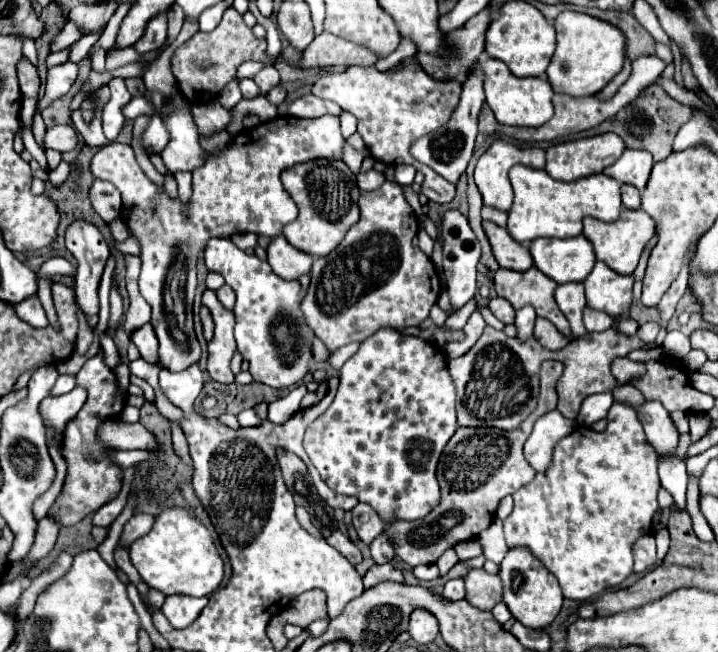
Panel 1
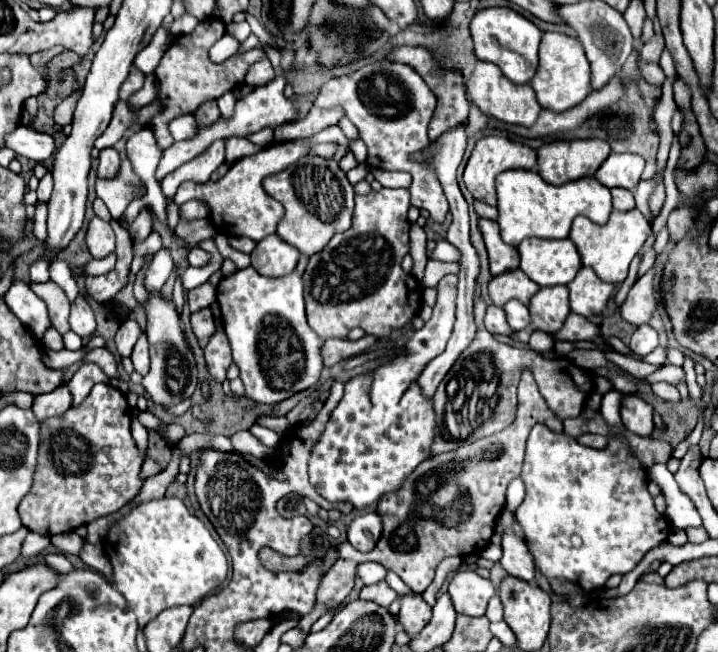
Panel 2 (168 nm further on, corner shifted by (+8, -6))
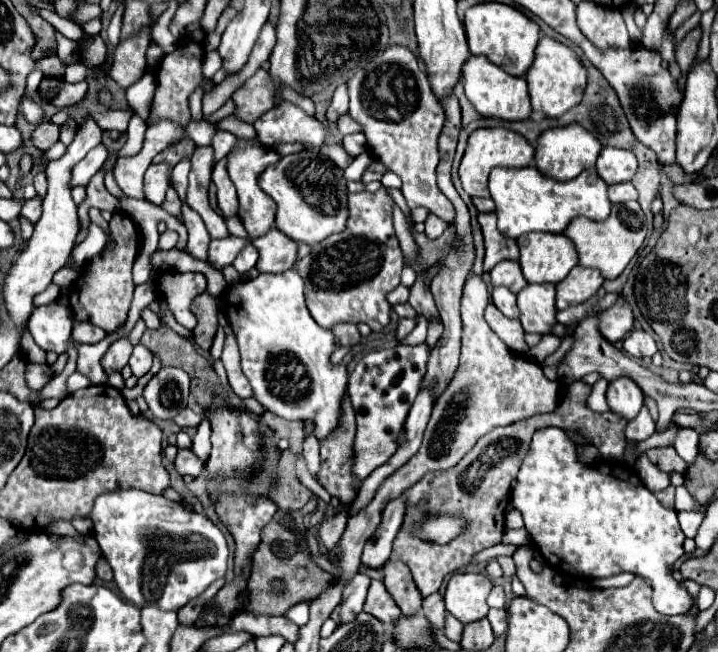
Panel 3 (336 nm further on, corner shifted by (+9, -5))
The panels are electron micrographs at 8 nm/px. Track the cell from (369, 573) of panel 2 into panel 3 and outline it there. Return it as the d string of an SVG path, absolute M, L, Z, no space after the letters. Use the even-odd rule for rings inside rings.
M357 573L349 581L341 599L341 621L351 621L357 613L361 613L369 585L371 585L371 577L363 573Z

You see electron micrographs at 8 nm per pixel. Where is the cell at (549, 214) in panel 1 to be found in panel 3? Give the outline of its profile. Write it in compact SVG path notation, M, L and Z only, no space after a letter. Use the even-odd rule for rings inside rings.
M535 167L523 169L493 169L489 175L489 191L491 199L495 201L497 209L497 227L499 231L509 237L517 239L519 235L531 231L545 231L545 233L563 233L571 219L587 217L593 221L603 221L609 217L611 201L607 199L607 185L597 177L595 169L585 169L571 181L555 181L541 175Z

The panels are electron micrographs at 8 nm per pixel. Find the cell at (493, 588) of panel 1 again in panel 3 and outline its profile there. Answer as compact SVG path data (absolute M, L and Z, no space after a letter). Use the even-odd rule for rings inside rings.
M455 573L445 591L445 607L461 623L483 619L489 611L487 595L493 583L483 573Z

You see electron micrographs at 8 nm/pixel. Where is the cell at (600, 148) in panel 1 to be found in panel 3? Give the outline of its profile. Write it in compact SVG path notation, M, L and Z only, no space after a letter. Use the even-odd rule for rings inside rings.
M581 125L547 129L541 133L537 149L535 149L535 167L545 177L551 177L557 181L569 181L569 179L577 177L581 171L595 167L599 153L601 153L601 143L591 133L585 133L585 129L581 129Z

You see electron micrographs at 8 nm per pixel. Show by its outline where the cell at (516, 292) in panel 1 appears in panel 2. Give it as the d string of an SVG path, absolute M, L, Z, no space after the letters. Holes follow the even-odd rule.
M520 268L494 276L488 284L490 298L496 306L504 306L512 298L518 298L522 304L528 304L538 288L540 286L536 282L532 282L526 274L522 274Z

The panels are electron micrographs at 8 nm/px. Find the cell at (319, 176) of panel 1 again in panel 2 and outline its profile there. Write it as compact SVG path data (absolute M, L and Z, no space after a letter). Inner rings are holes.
M308 154L298 158L298 162L286 170L268 176L262 184L264 190L286 210L276 234L306 256L318 254L336 232L346 232L352 226L354 190L336 160Z

